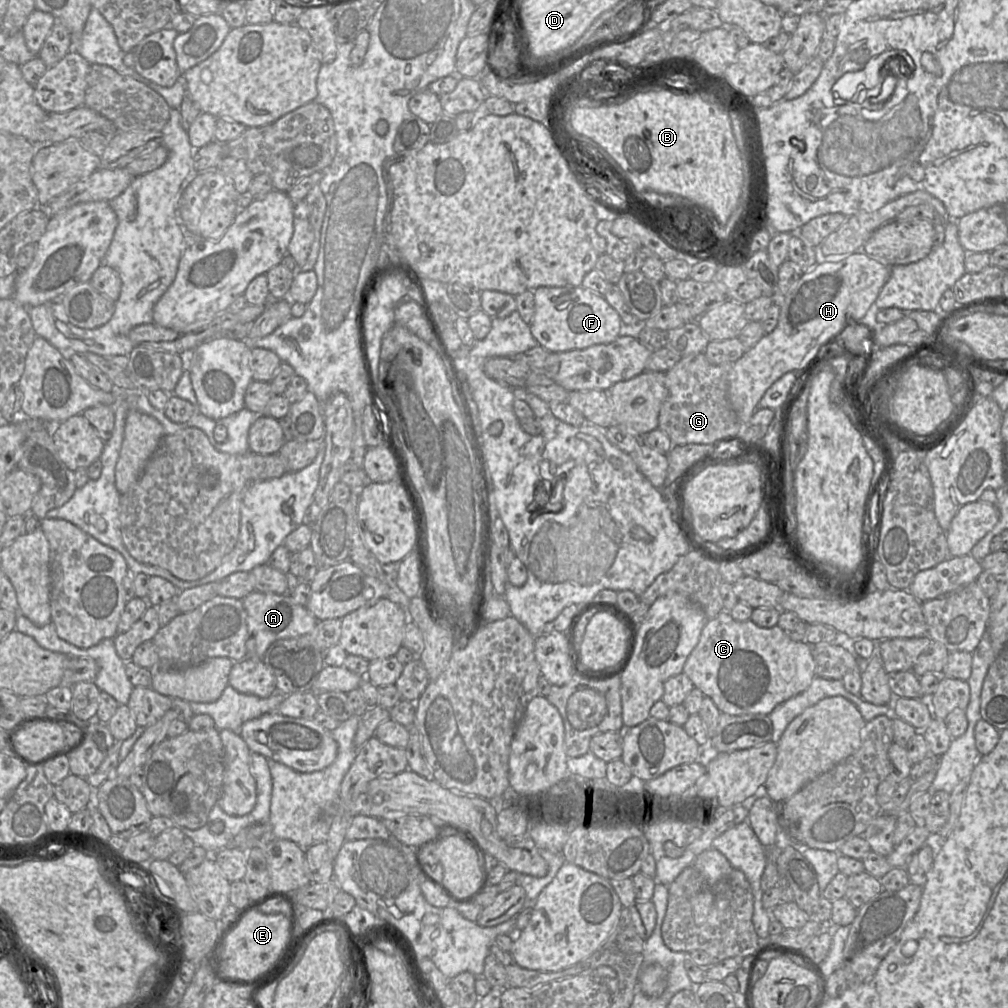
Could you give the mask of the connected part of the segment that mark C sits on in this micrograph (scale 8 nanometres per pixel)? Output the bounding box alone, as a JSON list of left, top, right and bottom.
[683,611,816,715]

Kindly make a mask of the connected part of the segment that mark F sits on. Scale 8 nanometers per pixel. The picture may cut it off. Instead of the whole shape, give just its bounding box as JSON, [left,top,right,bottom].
[530,286,625,353]

